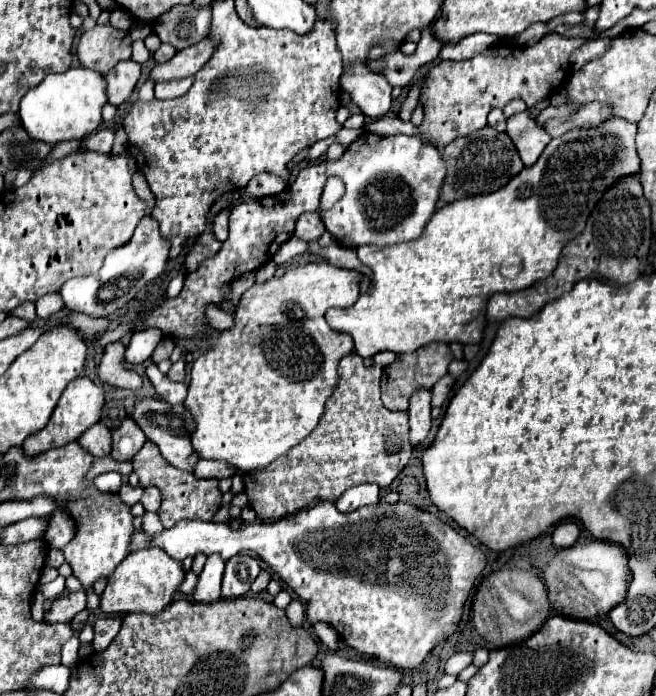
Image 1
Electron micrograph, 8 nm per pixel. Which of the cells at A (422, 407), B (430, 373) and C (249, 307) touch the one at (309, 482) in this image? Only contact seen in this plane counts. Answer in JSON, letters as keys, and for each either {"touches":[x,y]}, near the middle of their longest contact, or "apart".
{"A":{"touches":[409,429]},"B":{"touches":[382,400]},"C":{"touches":[317,423]}}

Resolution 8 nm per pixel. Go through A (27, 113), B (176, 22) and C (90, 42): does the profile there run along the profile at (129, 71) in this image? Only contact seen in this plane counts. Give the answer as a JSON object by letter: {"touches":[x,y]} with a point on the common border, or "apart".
{"A":{"touches":[105,88]},"B":"apart","C":{"touches":[116,64]}}

